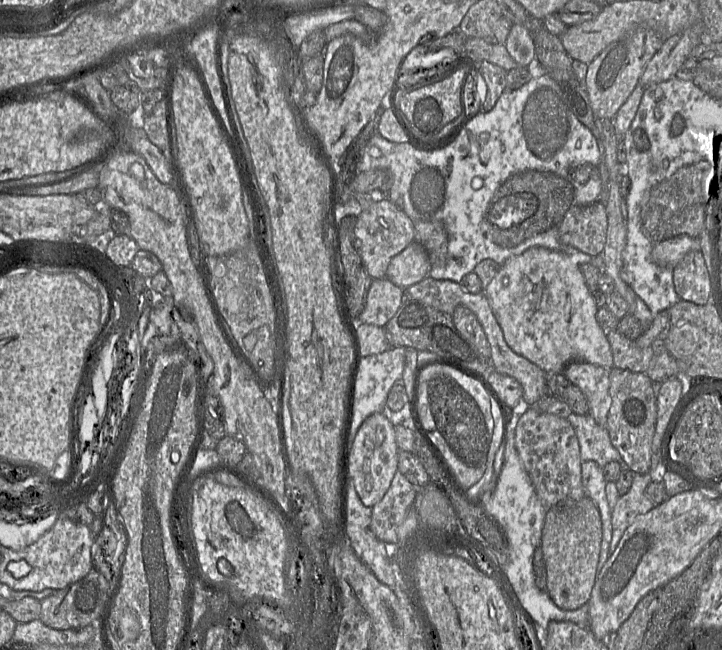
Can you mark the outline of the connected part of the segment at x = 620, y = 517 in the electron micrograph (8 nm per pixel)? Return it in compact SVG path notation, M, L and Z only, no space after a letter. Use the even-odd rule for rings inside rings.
M635 473L629 491L621 495L611 509L612 541L610 554L615 550L627 527L634 519L658 504L646 496L647 486L653 482L649 473Z

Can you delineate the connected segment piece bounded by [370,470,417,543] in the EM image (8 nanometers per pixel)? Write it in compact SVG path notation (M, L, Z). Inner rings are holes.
M397 470L383 498L372 507L371 530L384 543L398 542L398 528L412 508L417 489Z

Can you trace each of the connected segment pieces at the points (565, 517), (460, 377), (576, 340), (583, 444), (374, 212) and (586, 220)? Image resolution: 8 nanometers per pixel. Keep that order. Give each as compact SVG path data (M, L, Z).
M587 496L563 500L546 511L540 546L547 573L546 592L562 610L587 604L595 583L602 542L602 523L596 504Z
M428 364L420 369L418 377L418 411L429 438L451 467L460 485L469 492L475 504L483 504L484 497L496 484L494 460L506 430L497 402L480 381L447 366Z
M533 246L509 258L485 289L485 296L500 325L507 345L547 374L562 373L570 362L586 362L610 370L613 367L607 333L597 322L597 306L589 292L580 266L564 254Z
M572 412L567 420L576 433L582 462L590 460L603 467L615 461L620 464L621 469L628 468L612 445L606 428L599 426L592 416L577 415Z
M389 198L378 199L381 200L374 202L359 214L355 226L355 247L372 280L386 278L392 258L415 240L414 221Z
M597 201L584 206L572 205L558 225L558 232L560 241L564 245L574 247L583 253L596 257L604 250L607 228L606 206L603 202Z

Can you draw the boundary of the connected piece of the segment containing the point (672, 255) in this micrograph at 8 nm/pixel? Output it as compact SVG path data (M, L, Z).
M680 235L654 243L651 257L660 267L674 268L691 251L699 251L698 238Z

